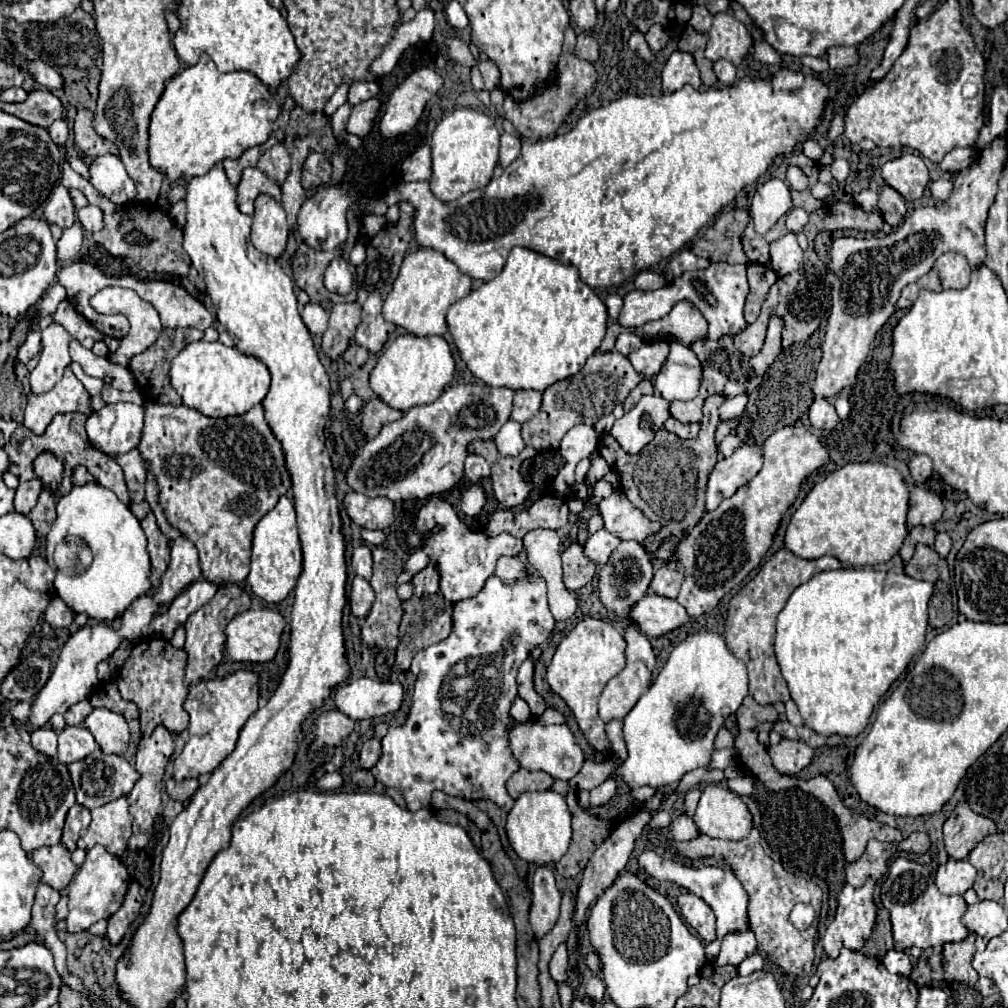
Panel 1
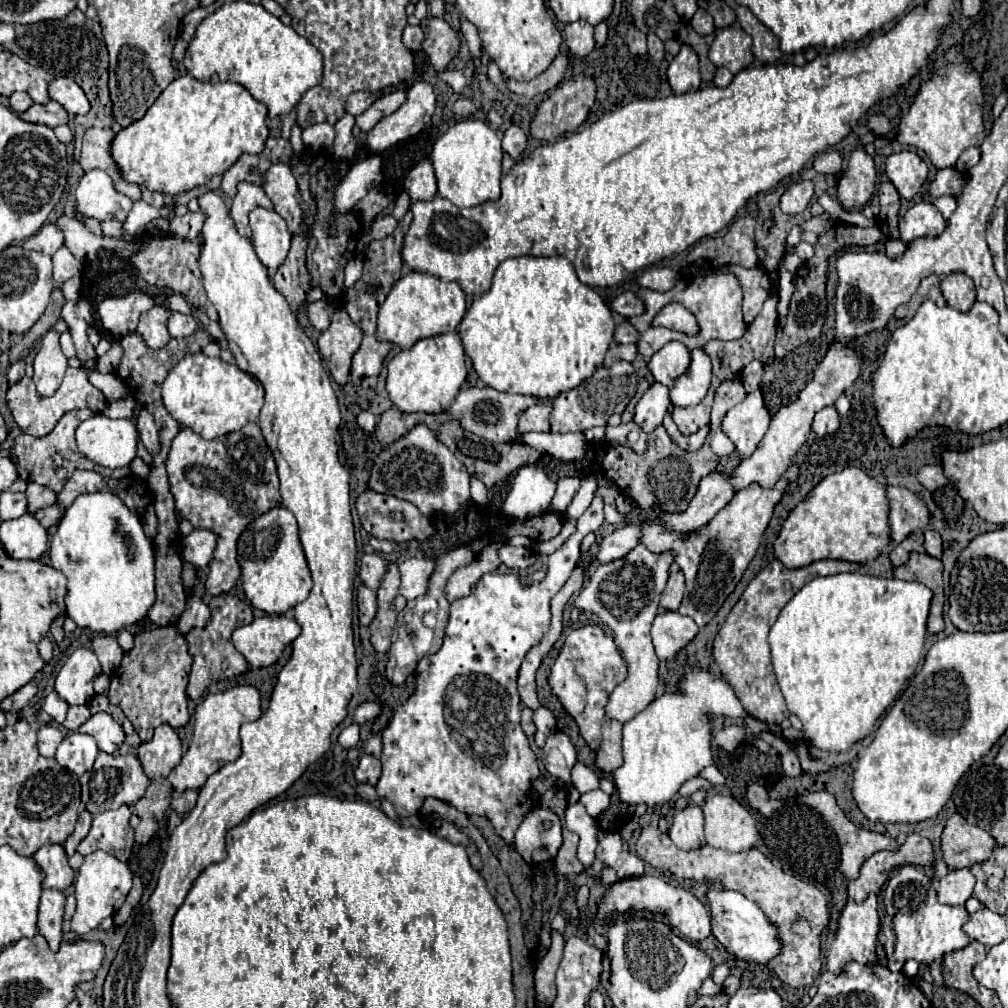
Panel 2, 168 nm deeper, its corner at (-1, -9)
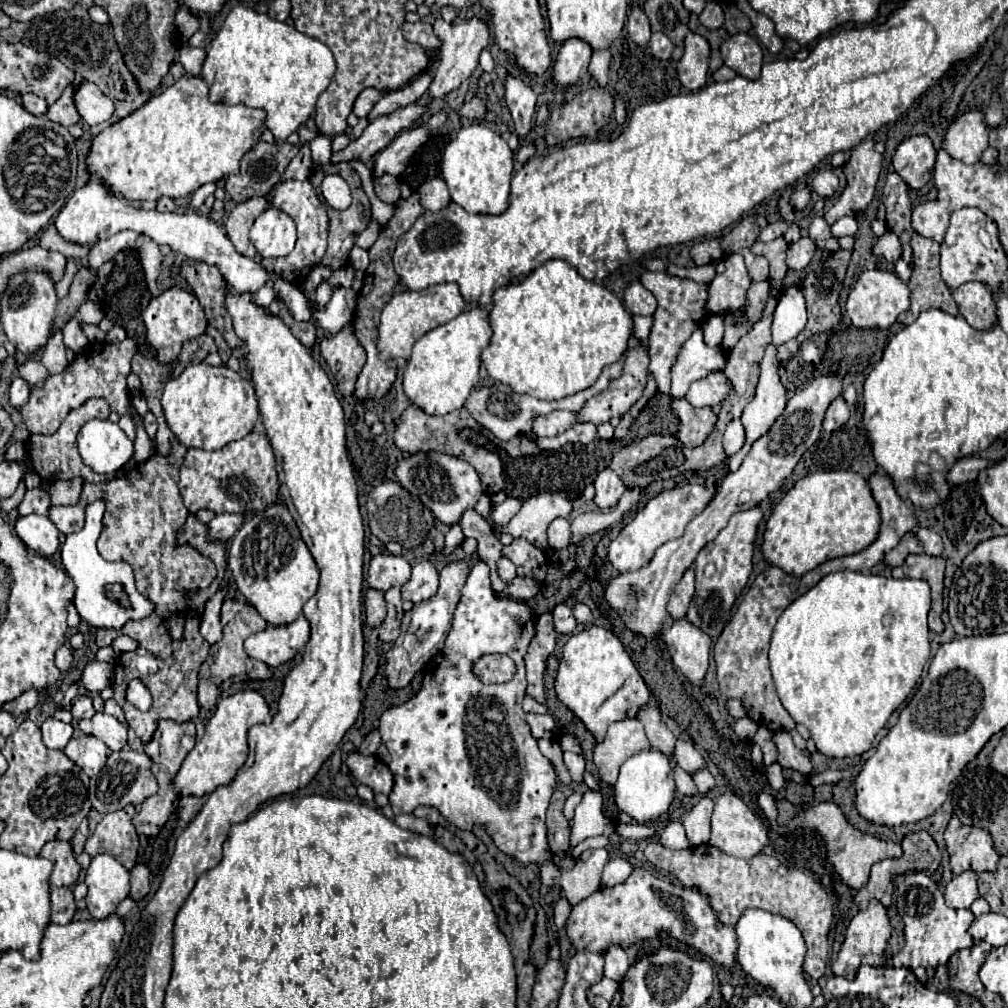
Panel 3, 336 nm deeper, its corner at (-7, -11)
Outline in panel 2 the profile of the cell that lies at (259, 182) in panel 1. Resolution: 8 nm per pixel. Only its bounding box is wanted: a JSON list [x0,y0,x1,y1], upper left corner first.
[230,183,272,237]

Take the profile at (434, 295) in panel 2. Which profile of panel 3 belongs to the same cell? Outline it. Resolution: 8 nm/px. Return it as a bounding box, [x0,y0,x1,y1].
[378,283,466,359]

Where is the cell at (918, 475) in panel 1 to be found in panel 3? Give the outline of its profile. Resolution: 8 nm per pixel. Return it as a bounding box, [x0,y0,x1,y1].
[946,457,992,485]

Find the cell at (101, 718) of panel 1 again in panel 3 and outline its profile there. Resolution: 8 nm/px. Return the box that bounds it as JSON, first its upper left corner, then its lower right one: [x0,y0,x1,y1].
[80,713,126,751]

